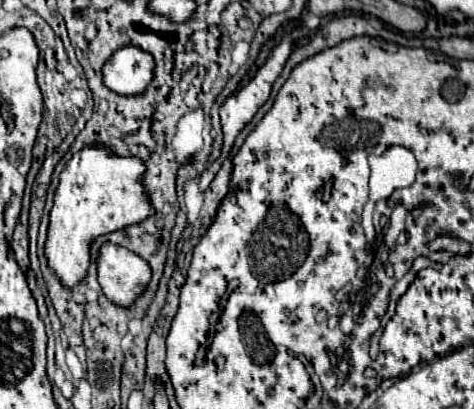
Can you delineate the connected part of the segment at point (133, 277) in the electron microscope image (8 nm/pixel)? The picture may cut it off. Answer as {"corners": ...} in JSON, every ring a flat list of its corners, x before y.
{"corners":[[103,242,97,256,97,276,103,294,111,302,129,306,145,290,151,270,137,254,113,242]]}

